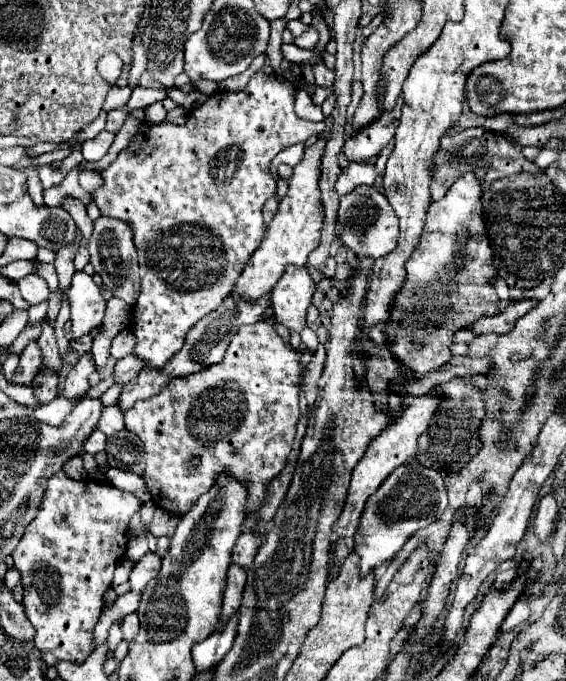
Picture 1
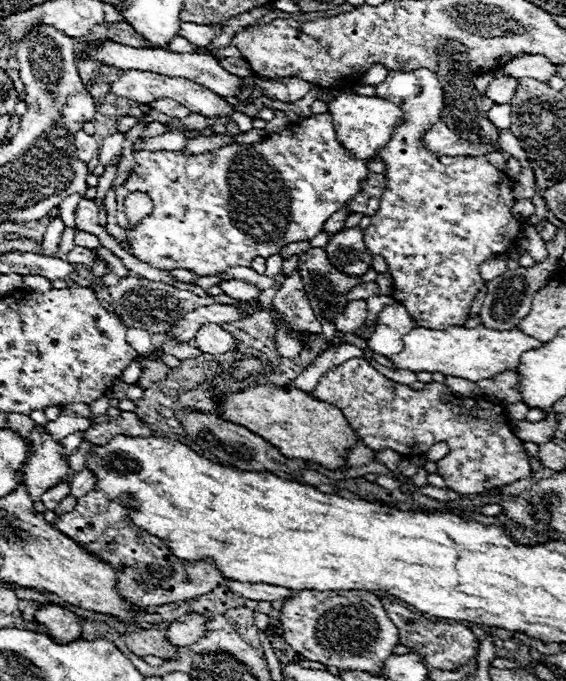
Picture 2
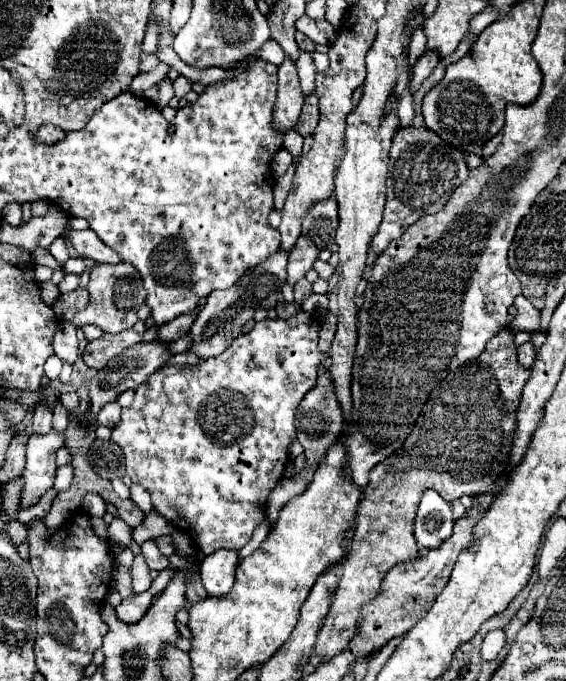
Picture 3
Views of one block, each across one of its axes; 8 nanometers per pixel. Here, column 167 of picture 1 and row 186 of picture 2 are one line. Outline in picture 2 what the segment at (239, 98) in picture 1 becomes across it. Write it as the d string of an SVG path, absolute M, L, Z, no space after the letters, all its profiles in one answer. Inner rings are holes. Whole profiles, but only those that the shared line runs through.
M330 114L290 124L282 134L272 134L256 144L230 144L198 156L140 150L134 158L136 166L128 180L116 188L116 222L128 230L126 238L130 248L134 248L134 256L158 270L192 270L198 276L210 276L234 266L250 266L256 256L268 258L290 242L314 238L322 232L326 220L362 190L362 182L370 174L368 160L352 158L338 142ZM132 192L148 194L154 204L154 212L134 228L130 228L124 212L124 200Z

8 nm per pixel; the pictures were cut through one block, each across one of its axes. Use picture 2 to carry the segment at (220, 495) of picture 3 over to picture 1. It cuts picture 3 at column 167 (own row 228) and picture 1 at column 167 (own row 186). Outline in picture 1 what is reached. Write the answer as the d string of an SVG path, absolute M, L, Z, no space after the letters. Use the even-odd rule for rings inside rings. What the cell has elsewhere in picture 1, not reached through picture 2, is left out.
M260 320L250 326L240 326L236 336L230 340L226 356L220 364L214 364L198 374L186 378L176 378L160 394L136 402L126 410L126 430L136 434L146 452L146 470L142 480L152 494L158 508L184 516L196 500L214 486L216 476L230 472L238 482L248 486L248 514L254 514L266 500L268 484L286 466L288 454L292 450L298 412L298 392L300 392L300 354L288 342L284 342L276 330L274 322ZM198 458L200 464L188 470L188 460Z

